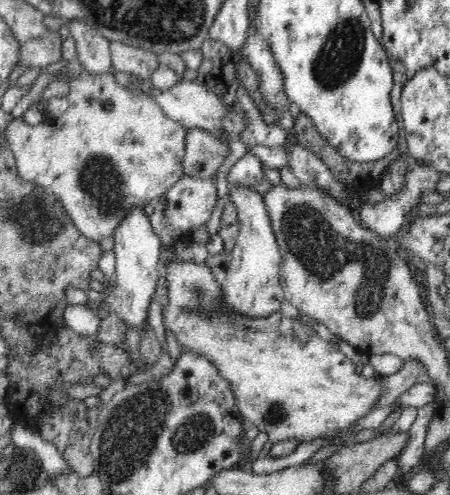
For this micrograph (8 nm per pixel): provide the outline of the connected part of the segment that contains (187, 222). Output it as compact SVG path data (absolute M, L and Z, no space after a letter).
M185 175L172 185L172 188L164 196L166 200L164 216L166 216L166 220L170 222L172 228L176 228L176 230L182 228L182 232L186 232L186 236L188 232L192 233L194 230L198 230L200 226L204 226L210 220L218 199L216 185L212 183L211 178L192 178Z

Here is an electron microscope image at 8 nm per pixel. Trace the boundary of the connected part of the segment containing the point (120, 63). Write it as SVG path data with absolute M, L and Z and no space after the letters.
M110 41L112 72L125 72L136 81L150 78L160 64L152 51L128 46L120 41Z

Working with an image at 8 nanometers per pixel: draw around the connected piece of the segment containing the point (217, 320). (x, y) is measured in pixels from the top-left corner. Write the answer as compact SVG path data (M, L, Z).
M172 260L166 267L166 281L168 285L168 294L163 299L163 323L167 326L178 344L181 344L183 348L189 348L197 354L205 356L205 358L214 362L215 366L219 368L219 374L223 376L226 380L229 380L231 385L234 385L234 397L236 397L236 403L238 403L238 409L242 411L242 416L258 427L259 431L268 434L268 440L271 442L283 442L289 439L294 439L294 441L300 441L300 443L306 443L308 441L314 441L315 439L320 439L321 436L326 436L326 439L332 439L334 434L342 434L346 432L348 428L352 428L358 420L362 420L368 412L371 410L376 410L376 408L382 408L380 406L380 398L384 394L384 374L380 374L378 370L374 370L374 374L366 374L366 370L362 370L362 366L354 365L354 358L346 358L344 352L340 350L337 343L330 344L326 340L322 340L317 335L310 326L304 324L304 322L299 322L294 320L294 318L286 318L284 314L276 312L270 317L264 319L258 319L254 317L232 317L232 314L226 313L224 311L224 306L222 306L222 290L219 288L219 282L217 278L211 271L211 262L197 262L194 260Z

